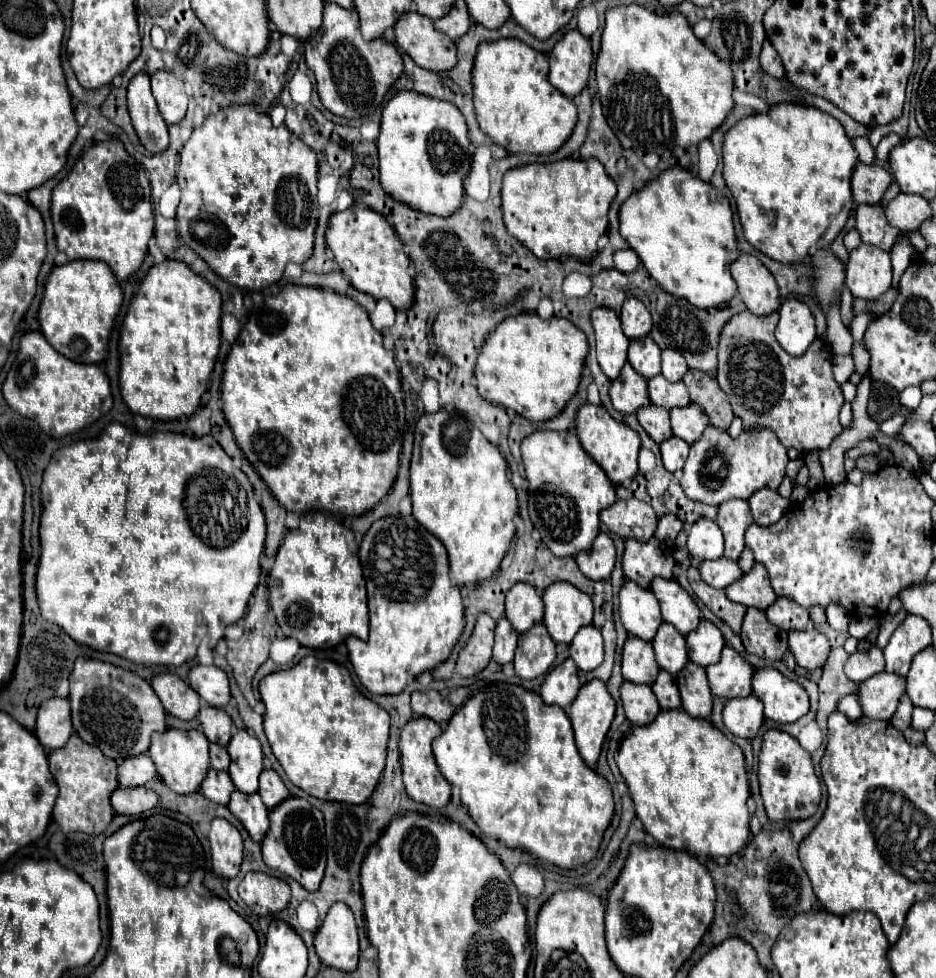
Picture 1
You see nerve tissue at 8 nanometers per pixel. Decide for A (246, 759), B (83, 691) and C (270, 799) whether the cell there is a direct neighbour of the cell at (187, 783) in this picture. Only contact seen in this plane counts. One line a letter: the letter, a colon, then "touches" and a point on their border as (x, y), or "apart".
A: apart
B: touches (152, 734)
C: apart

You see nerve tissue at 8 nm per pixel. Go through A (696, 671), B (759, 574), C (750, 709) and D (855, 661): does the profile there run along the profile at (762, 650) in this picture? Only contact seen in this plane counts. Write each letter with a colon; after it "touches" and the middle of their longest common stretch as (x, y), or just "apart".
A: apart
B: touches (757, 608)
C: apart
D: apart

